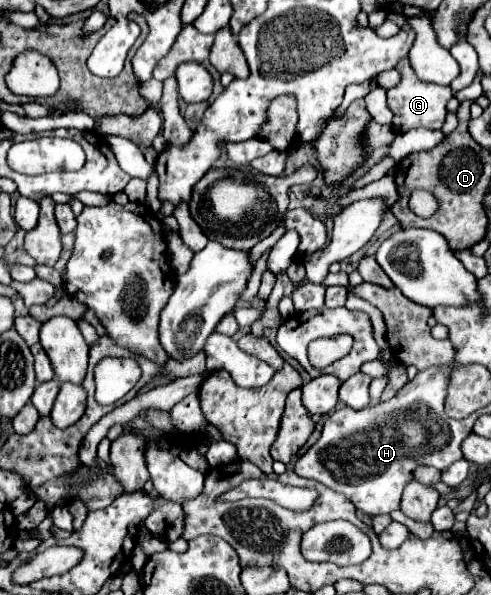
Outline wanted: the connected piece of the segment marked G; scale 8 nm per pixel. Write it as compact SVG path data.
M404 58L396 68L402 74L402 82L388 90L388 106L394 114L392 126L398 132L408 132L418 126L424 126L430 130L440 130L444 124L444 116L446 116L446 102L452 98L450 86L440 86L440 84L416 80L416 76L412 76L412 68L408 64L408 58Z

